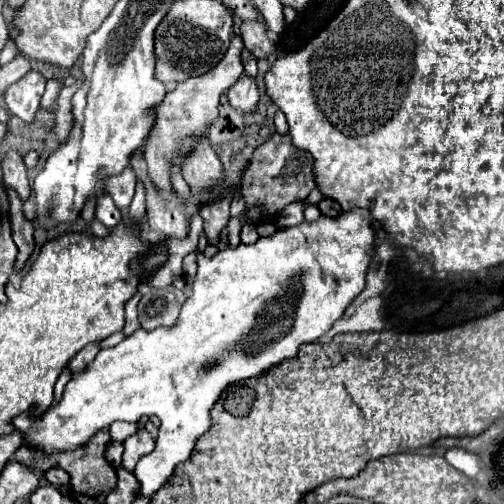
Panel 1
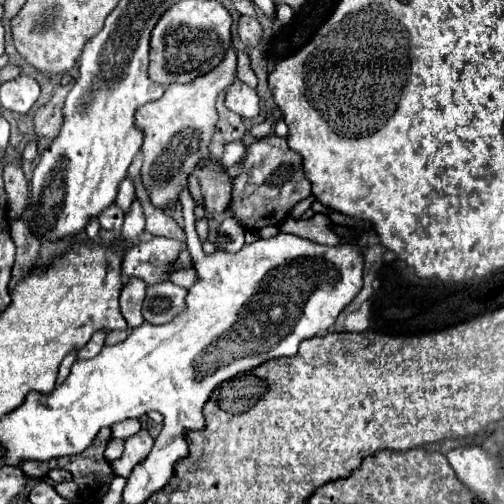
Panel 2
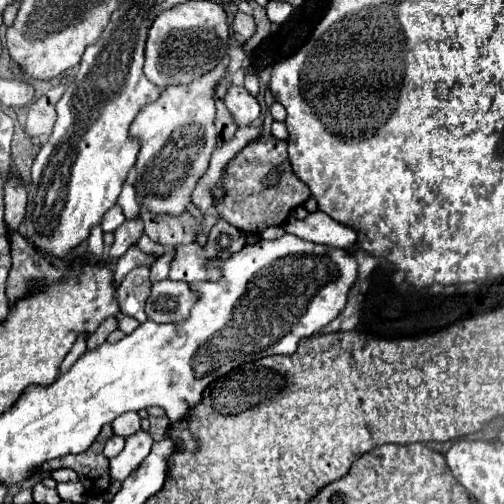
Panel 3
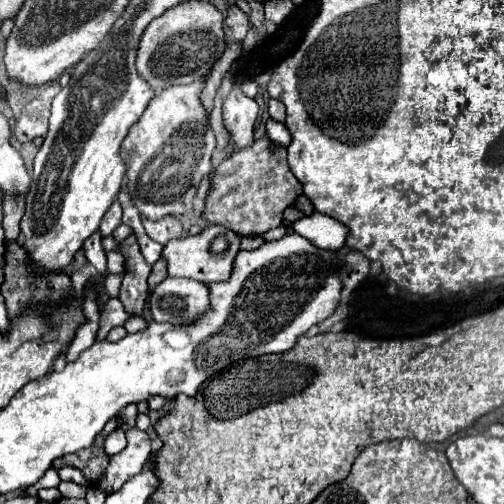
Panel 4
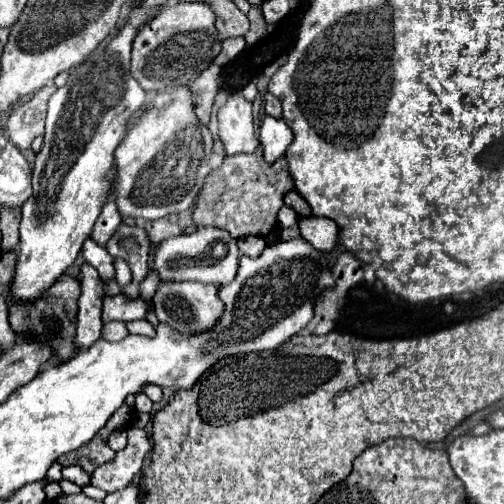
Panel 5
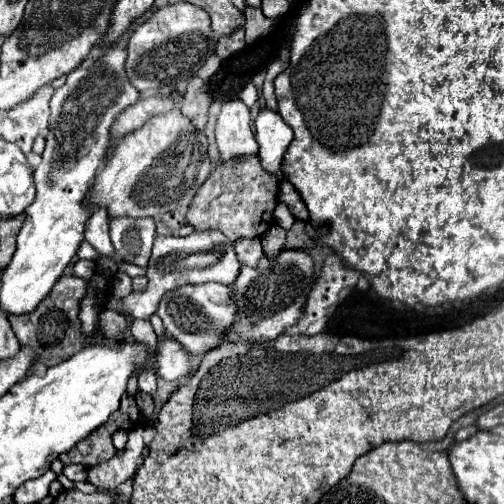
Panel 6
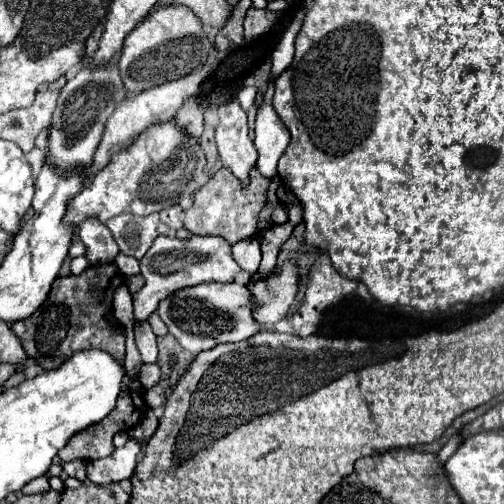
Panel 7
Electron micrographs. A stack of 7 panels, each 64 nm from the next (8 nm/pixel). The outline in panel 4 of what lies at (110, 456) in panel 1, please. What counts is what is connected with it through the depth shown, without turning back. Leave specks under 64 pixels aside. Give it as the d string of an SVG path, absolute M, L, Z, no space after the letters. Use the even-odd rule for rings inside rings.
M116 428L116 430L106 438L106 444L104 444L106 454L110 454L110 456L118 454L124 446L126 446L126 436L124 436L124 432L120 432L120 428Z

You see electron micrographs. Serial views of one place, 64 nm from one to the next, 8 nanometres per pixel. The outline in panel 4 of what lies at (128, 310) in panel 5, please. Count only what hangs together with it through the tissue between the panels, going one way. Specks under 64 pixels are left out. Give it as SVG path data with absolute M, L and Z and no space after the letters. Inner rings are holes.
M108 298L104 302L102 314L100 314L100 330L98 330L98 338L96 340L104 340L106 334L110 332L110 328L114 326L122 326L128 318L132 318L134 314L128 312L122 302L118 298Z

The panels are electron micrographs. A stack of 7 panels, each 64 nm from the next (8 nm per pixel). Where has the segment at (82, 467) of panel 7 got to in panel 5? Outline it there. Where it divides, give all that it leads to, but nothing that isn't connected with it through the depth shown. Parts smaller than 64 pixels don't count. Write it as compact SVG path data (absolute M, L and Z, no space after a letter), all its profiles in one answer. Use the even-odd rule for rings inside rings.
M66 466L66 468L62 468L62 476L64 476L66 480L78 484L78 486L90 484L88 472L84 472L84 468L80 468L80 466Z

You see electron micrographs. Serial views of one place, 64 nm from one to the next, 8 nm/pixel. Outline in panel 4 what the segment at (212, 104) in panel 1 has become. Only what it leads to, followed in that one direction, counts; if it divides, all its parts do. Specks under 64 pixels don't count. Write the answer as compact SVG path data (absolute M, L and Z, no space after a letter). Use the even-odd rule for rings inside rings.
M196 80L196 84L162 90L160 96L150 100L122 142L120 156L126 164L128 178L126 192L142 218L160 220L164 216L190 212L202 178L212 172L210 156L216 148L216 140L200 102L200 88L202 82Z

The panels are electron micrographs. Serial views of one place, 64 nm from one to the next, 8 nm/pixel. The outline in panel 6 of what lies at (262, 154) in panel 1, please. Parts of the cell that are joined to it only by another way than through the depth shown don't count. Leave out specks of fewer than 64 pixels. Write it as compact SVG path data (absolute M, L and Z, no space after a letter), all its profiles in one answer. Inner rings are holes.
M258 156L242 158L240 162L220 164L208 180L198 188L186 222L194 230L220 230L230 242L240 238L258 238L274 224L274 208L278 196L278 178L262 170Z

